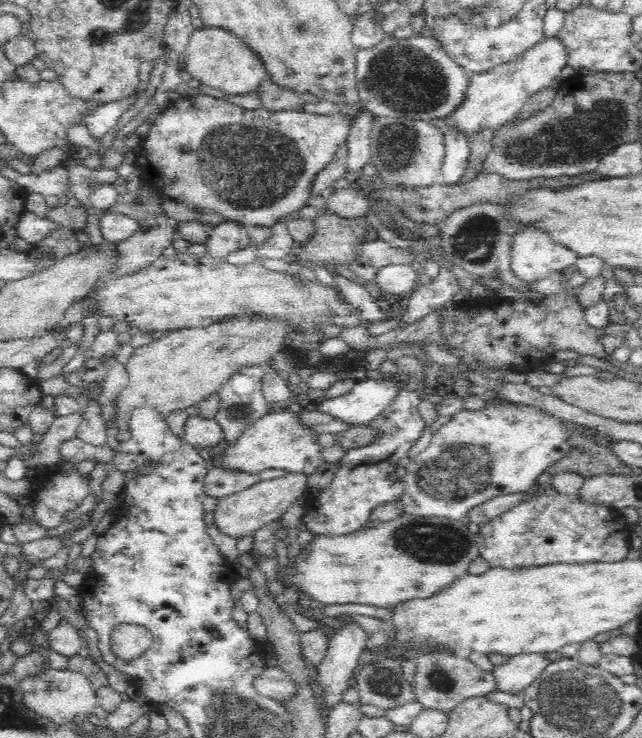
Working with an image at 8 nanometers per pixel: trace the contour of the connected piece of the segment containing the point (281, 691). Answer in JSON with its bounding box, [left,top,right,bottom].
[252,667,294,701]

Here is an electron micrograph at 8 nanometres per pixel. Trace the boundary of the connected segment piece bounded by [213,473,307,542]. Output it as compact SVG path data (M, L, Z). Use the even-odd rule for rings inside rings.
M286 473L282 478L271 481L260 481L242 492L219 498L215 506L213 523L222 535L236 539L236 542L249 534L252 536L265 524L281 518L300 496L306 495L307 476L300 473Z

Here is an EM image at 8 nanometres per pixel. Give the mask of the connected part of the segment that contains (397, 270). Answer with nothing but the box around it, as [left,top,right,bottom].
[375,265,419,298]

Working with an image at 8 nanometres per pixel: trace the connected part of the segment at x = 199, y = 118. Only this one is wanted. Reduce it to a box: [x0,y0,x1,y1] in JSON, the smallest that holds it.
[132,93,352,228]

